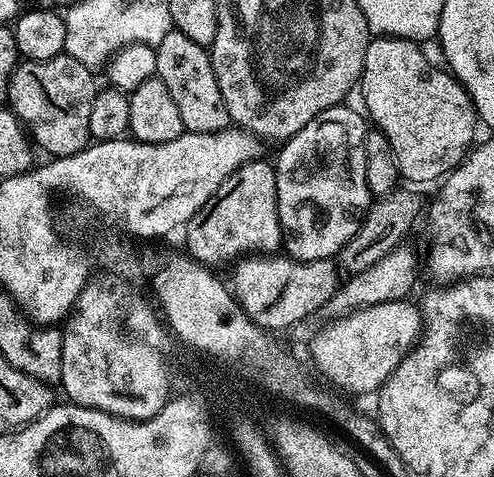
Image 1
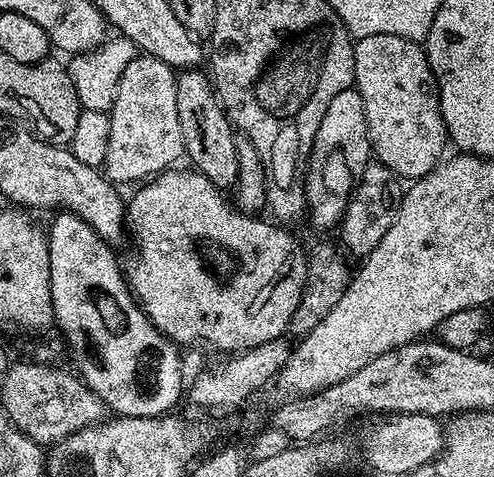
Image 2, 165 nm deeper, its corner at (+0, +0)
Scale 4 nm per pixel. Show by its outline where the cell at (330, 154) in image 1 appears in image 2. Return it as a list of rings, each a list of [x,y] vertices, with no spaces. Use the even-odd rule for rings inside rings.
[[[355,87],[345,90],[330,102],[330,110],[322,118],[322,126],[318,126],[318,134],[314,138],[312,153],[308,156],[306,171],[303,173],[304,193],[308,199],[307,219],[312,220],[316,228],[335,229],[344,217],[348,199],[352,197],[354,187],[354,169],[369,163],[370,145],[368,143],[368,127],[366,126],[366,110],[362,106],[362,98]]]

